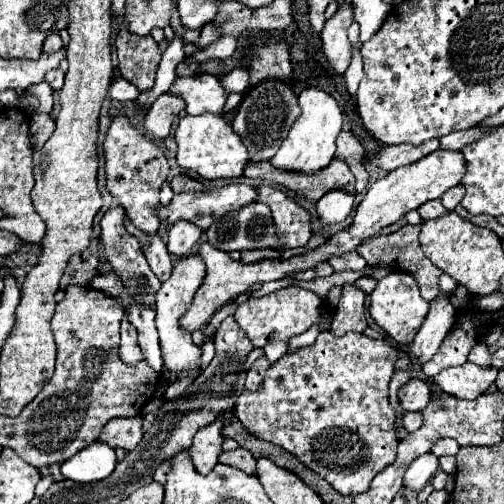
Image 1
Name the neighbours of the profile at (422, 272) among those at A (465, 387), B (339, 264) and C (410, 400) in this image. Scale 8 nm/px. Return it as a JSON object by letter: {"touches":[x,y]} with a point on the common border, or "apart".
{"A":"apart","B":{"touches":[362,257]},"C":"apart"}

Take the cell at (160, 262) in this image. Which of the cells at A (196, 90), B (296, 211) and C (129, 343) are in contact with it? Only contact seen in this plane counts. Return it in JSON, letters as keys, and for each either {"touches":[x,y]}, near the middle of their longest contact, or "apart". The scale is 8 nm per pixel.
{"A":"apart","B":"apart","C":"apart"}

